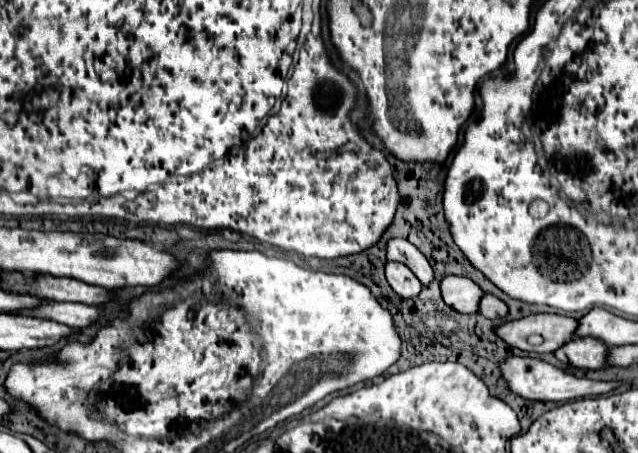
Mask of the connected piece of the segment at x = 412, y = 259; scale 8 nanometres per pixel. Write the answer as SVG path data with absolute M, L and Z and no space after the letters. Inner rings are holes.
M402 238L390 240L386 246L386 256L388 256L388 260L396 260L396 262L406 264L424 286L428 286L434 280L434 270L430 266L430 262L408 240L402 240Z

